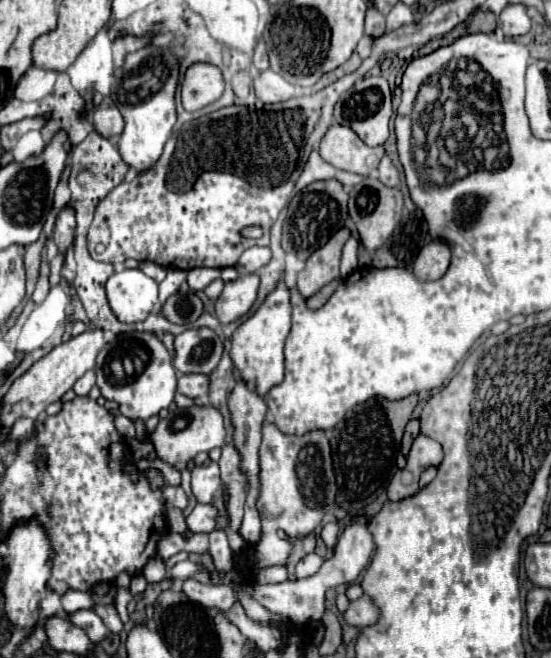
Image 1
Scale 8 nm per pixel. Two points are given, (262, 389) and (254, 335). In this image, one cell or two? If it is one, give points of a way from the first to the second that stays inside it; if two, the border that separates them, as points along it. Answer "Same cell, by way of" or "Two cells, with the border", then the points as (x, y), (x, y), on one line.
Same cell, by way of (262, 383), (254, 363)

